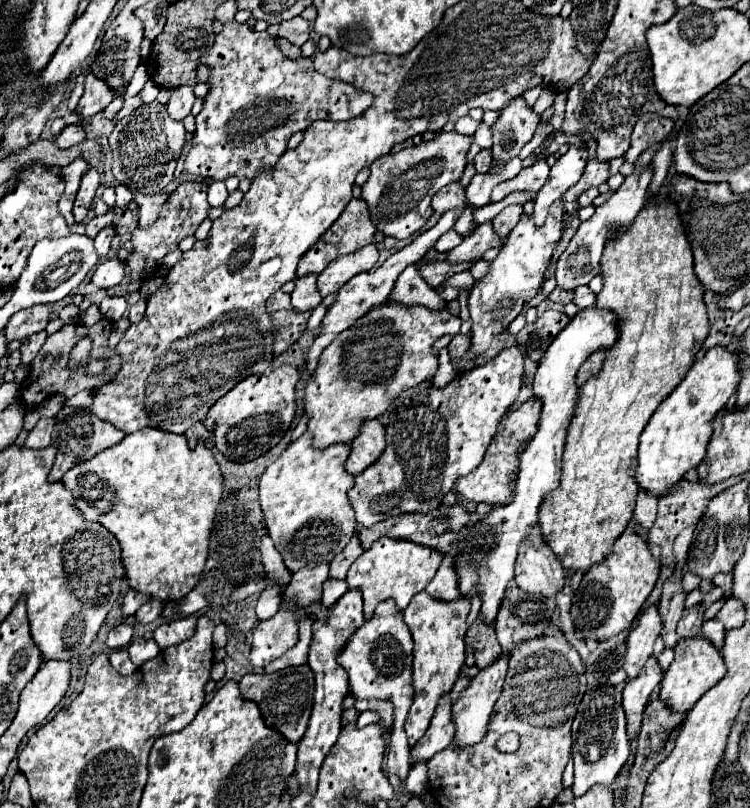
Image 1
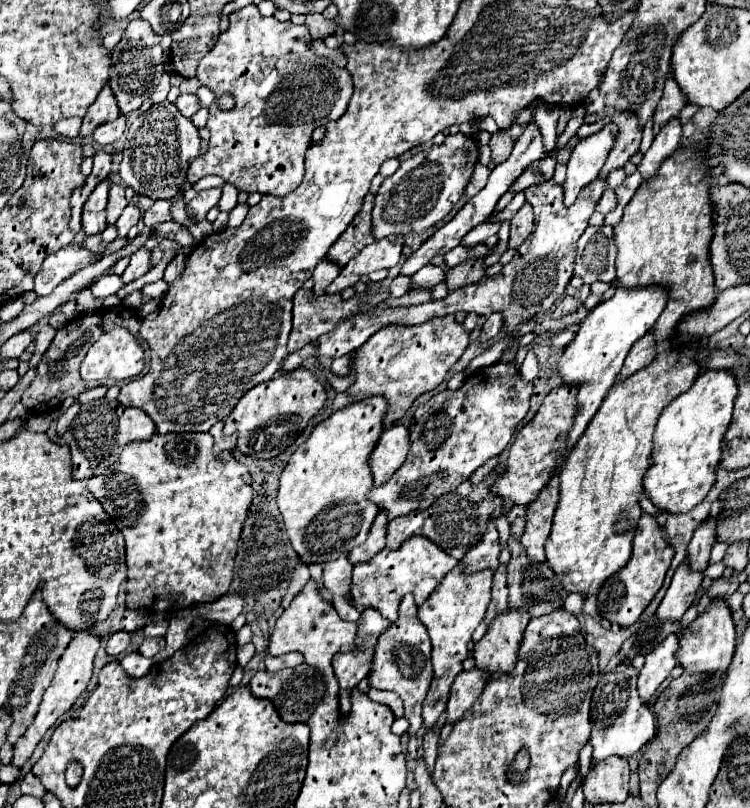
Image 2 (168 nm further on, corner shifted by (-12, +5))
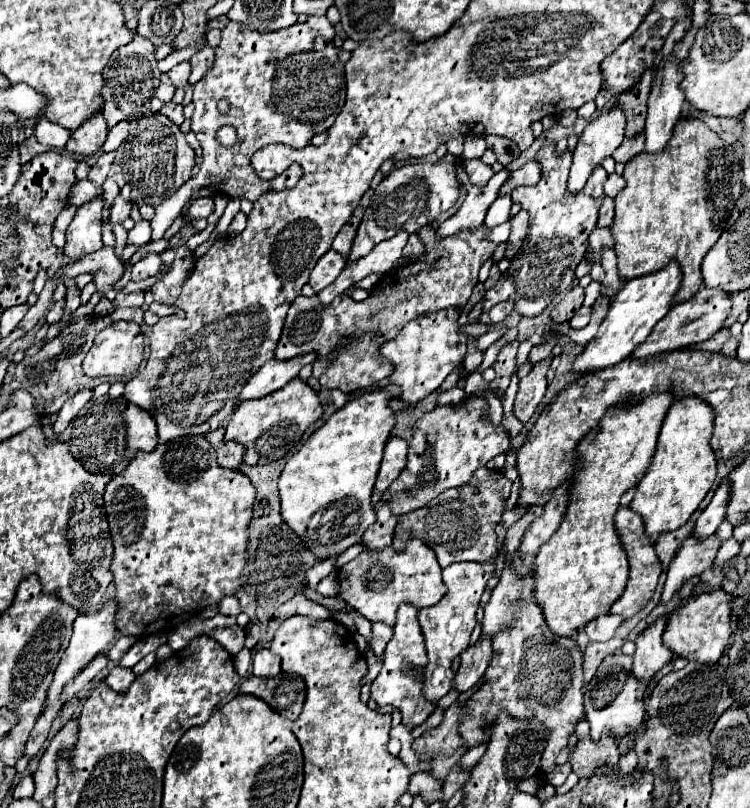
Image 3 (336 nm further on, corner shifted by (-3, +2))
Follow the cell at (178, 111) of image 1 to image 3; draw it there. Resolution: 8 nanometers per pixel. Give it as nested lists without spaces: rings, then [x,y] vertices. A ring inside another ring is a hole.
[[[165,103],[163,105],[163,109],[161,109],[161,113],[165,115],[165,117],[169,117],[175,125],[181,125],[183,121],[185,121],[185,115],[183,115],[183,105],[177,105],[177,103]]]

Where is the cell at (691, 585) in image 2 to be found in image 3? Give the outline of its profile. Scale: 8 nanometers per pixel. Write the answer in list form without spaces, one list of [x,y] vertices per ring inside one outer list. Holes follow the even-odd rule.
[[[689,535],[679,545],[679,549],[669,565],[661,601],[669,601],[673,597],[673,593],[679,591],[687,579],[701,575],[707,567],[711,567],[713,559],[719,551],[719,545],[721,545],[721,539],[717,535],[709,535],[705,539]]]

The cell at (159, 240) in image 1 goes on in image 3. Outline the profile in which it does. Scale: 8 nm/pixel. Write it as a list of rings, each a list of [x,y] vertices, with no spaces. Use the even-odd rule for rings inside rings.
[[[199,197],[193,201],[193,205],[189,207],[189,219],[199,219],[199,217],[209,217],[215,209],[213,199],[209,197]]]

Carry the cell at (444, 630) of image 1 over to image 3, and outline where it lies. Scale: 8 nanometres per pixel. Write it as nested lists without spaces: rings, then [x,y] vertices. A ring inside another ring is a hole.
[[[453,563],[451,567],[445,567],[443,583],[447,585],[447,593],[443,601],[419,611],[419,623],[425,635],[425,645],[429,655],[429,663],[425,667],[425,683],[423,683],[423,693],[429,701],[439,701],[443,695],[447,695],[453,689],[455,673],[451,671],[451,661],[469,647],[471,633],[477,625],[475,613],[481,595],[485,591],[485,585],[493,575],[493,569],[495,569],[493,563]]]

